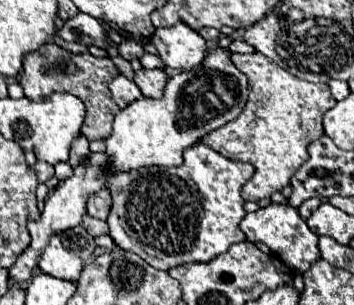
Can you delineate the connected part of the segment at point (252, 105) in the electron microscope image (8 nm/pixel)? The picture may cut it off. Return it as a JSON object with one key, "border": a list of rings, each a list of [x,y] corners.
{"border":[[[234,53],[232,63],[248,77],[250,99],[234,121],[210,131],[200,141],[228,159],[252,163],[256,173],[244,185],[242,197],[246,201],[260,201],[262,197],[270,197],[274,191],[282,191],[290,183],[296,169],[308,161],[308,143],[324,135],[322,117],[336,105],[336,99],[330,95],[330,87],[326,83],[308,83],[298,79],[262,53]]]}

